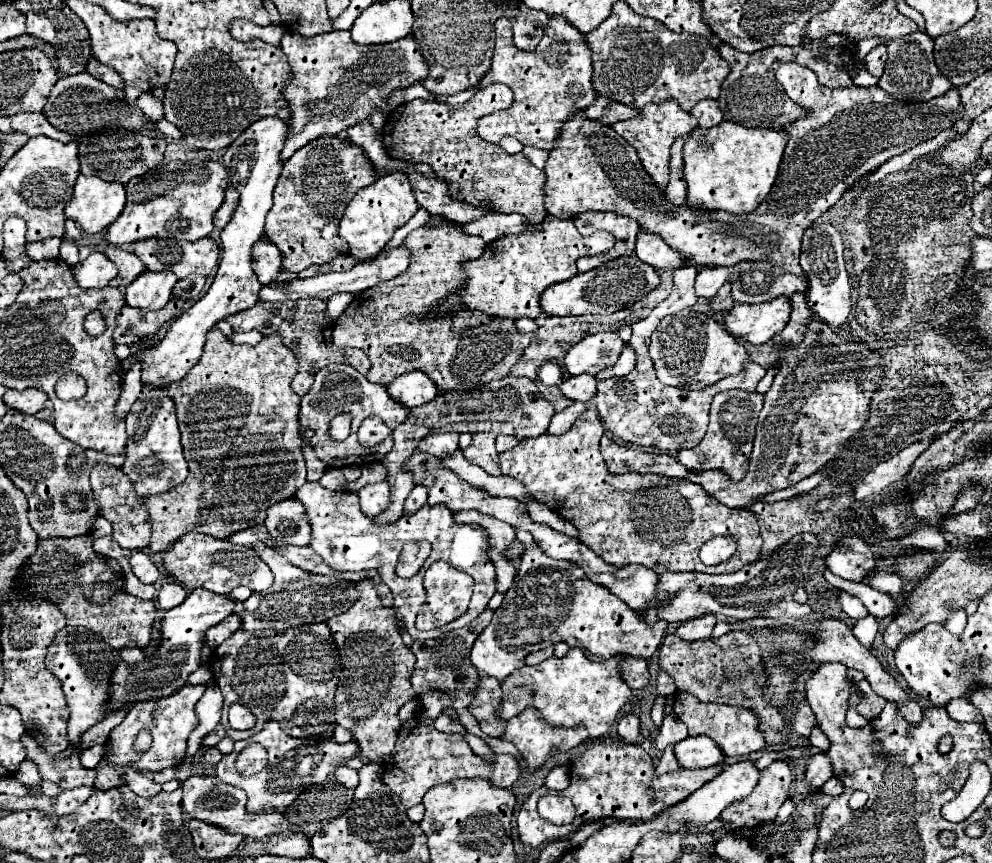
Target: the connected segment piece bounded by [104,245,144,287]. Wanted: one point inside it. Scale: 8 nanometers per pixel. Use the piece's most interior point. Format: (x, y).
(129, 266)

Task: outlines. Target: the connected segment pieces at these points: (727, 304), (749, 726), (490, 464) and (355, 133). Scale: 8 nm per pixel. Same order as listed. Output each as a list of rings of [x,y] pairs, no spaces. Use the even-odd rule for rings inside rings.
[[[726,283],[724,287],[720,287],[720,291],[716,293],[714,299],[710,299],[710,309],[712,311],[720,311],[720,309],[732,309],[734,301],[730,297],[730,285]]]
[[[678,691],[676,701],[674,701],[674,715],[686,723],[688,733],[692,737],[696,735],[706,735],[716,741],[716,745],[722,749],[726,757],[746,757],[754,751],[764,749],[764,739],[760,737],[760,731],[756,731],[756,715],[746,709],[736,709],[736,707],[726,707],[726,705],[712,705],[712,703],[702,703],[696,697],[692,697],[686,691]]]
[[[474,433],[470,447],[462,451],[470,463],[482,467],[488,475],[500,475],[500,461],[494,441],[496,441],[494,433]]]
[[[360,121],[360,125],[356,125],[352,129],[346,129],[346,135],[352,137],[354,143],[360,145],[368,153],[370,161],[378,167],[378,171],[384,171],[384,173],[402,171],[402,167],[406,165],[404,161],[386,157],[386,149],[382,145],[382,137],[368,121]]]

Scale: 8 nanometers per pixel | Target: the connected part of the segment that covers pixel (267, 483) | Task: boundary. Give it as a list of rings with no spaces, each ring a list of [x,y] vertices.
[[[212,327],[206,333],[206,345],[204,345],[204,353],[200,357],[200,361],[196,363],[196,367],[188,373],[188,377],[184,377],[184,381],[178,381],[176,385],[168,387],[168,397],[172,397],[174,405],[176,405],[176,417],[178,417],[178,425],[180,425],[180,433],[182,433],[182,449],[184,449],[184,457],[188,461],[188,477],[184,483],[180,483],[178,487],[170,489],[168,493],[158,495],[158,507],[156,507],[156,495],[146,497],[146,507],[150,513],[150,521],[152,521],[152,543],[150,543],[150,551],[152,553],[162,553],[164,549],[168,549],[168,545],[172,545],[172,541],[176,541],[176,537],[188,533],[188,531],[200,531],[206,535],[212,535],[216,539],[226,539],[232,533],[258,525],[266,519],[266,509],[278,501],[290,499],[294,489],[304,485],[306,481],[306,465],[304,465],[304,457],[302,457],[302,439],[298,437],[298,409],[300,409],[300,397],[290,389],[290,383],[294,379],[294,375],[298,373],[298,361],[294,357],[294,353],[282,343],[280,335],[270,335],[264,337],[258,345],[234,345],[228,341],[228,337],[218,329]]]

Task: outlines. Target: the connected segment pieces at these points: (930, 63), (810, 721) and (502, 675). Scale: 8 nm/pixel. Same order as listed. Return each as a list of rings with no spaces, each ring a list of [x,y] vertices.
[[[910,33],[898,39],[882,39],[871,38],[861,40],[856,50],[858,49],[858,58],[864,60],[865,56],[878,45],[886,45],[888,49],[888,61],[886,61],[886,69],[884,75],[878,81],[878,87],[882,91],[886,91],[888,95],[900,99],[900,101],[930,101],[938,95],[944,95],[948,89],[952,89],[952,83],[948,81],[948,77],[944,77],[934,61],[934,39],[928,37],[926,33]]]
[[[802,703],[802,705],[798,707],[798,713],[794,715],[792,731],[798,733],[798,735],[802,735],[802,737],[808,737],[810,731],[812,731],[816,725],[818,725],[818,721],[816,721],[810,705],[808,705],[808,703]]]
[[[516,529],[516,537],[526,545],[516,579],[504,593],[504,601],[494,611],[490,625],[472,647],[470,659],[480,673],[504,681],[524,665],[528,653],[568,641],[570,637],[576,639],[576,645],[592,661],[608,661],[616,655],[650,659],[658,651],[668,629],[666,621],[648,625],[640,613],[628,609],[628,605],[608,593],[608,589],[588,581],[582,569],[544,555],[526,529]]]

